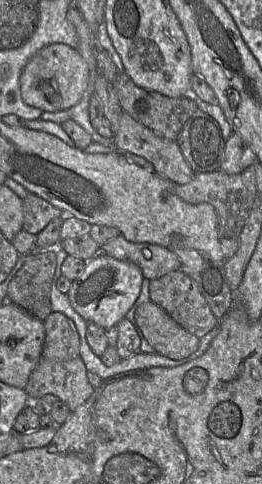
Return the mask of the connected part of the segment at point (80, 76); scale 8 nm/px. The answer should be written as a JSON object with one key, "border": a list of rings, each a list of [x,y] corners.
{"border":[[[53,43],[40,49],[20,77],[23,101],[43,112],[68,110],[82,99],[89,85],[89,67],[81,54],[67,44]]]}

